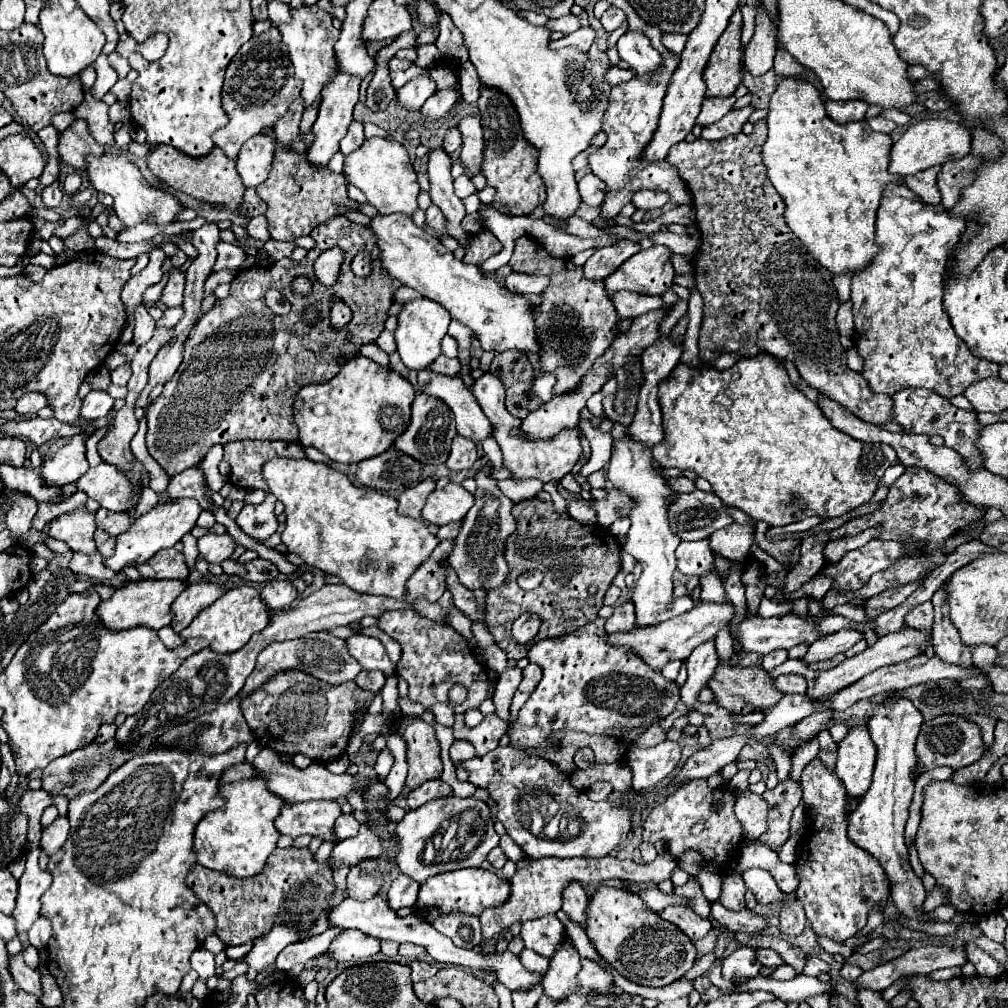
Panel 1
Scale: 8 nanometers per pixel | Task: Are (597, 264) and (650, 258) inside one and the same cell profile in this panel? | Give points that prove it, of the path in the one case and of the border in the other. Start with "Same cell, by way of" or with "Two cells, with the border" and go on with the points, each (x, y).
Two cells, with the border (603, 280), (612, 275), (616, 269), (621, 268), (627, 260), (630, 260), (630, 257), (639, 253), (641, 249)

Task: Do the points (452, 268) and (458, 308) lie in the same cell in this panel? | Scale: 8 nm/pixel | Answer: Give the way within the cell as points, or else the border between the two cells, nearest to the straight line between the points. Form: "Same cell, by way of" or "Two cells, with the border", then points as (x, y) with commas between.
Same cell, by way of (453, 292)

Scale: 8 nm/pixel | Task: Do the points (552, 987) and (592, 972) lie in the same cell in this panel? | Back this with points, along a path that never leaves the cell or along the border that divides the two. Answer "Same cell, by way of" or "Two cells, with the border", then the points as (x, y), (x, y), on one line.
Two cells, with the border (577, 994), (580, 988), (580, 984), (578, 981), (578, 973), (579, 970), (581, 970), (582, 968), (581, 958)

